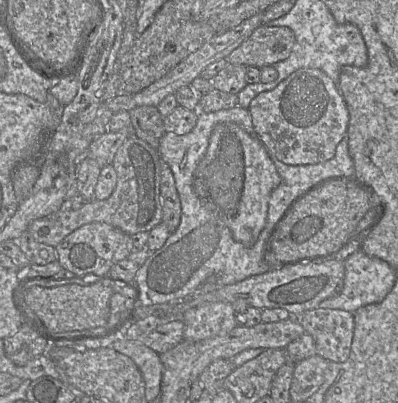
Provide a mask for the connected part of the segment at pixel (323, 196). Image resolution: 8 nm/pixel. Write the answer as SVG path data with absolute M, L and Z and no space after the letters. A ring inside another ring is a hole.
M334 178L322 182L299 197L275 226L270 250L265 255L272 268L315 258L325 258L339 251L356 234L360 220L368 212L381 210L380 200L355 178Z

